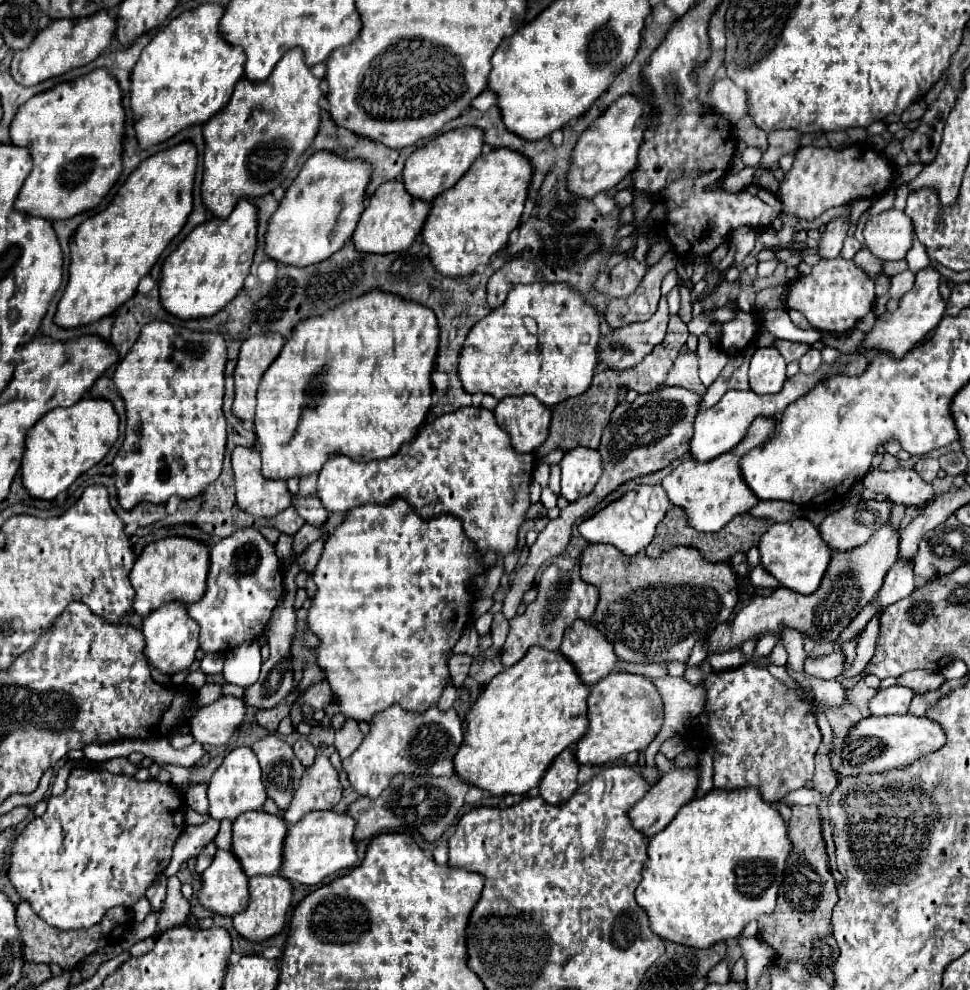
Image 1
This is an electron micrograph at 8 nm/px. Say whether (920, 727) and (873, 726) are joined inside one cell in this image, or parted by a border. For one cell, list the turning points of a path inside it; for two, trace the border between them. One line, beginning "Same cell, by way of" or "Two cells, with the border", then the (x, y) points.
Same cell, by way of (896, 726)

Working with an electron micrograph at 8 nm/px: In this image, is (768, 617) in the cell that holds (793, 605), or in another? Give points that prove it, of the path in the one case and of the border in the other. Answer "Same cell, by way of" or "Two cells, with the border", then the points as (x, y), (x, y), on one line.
Same cell, by way of (781, 611)

